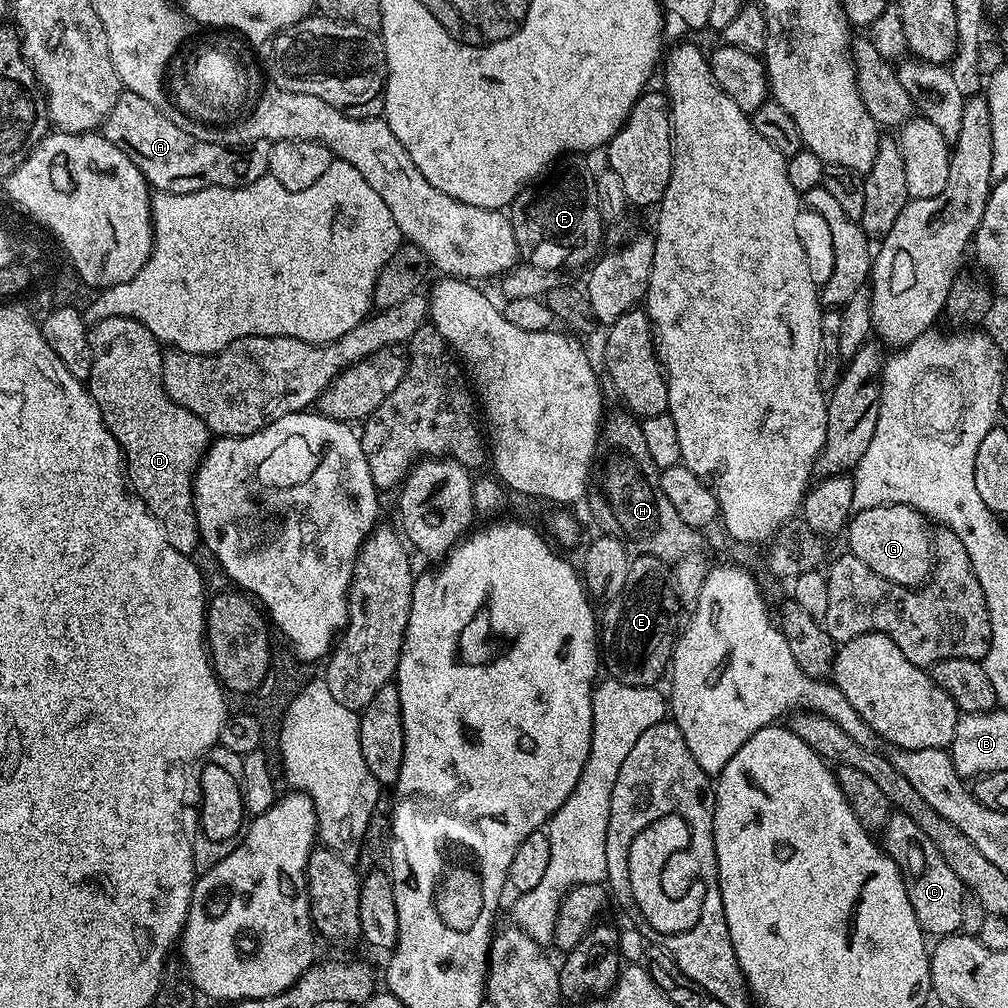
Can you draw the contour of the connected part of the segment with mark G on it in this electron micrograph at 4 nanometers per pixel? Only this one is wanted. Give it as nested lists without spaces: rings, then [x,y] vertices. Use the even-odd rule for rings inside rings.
[[[883,504],[856,512],[846,525],[847,551],[866,562],[874,574],[903,588],[917,587],[932,575],[934,563],[932,536],[924,523],[926,520],[921,513],[901,504]]]

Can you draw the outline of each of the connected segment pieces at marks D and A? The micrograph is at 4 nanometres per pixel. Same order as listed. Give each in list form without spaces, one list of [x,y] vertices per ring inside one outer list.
[[[106,318],[91,325],[88,330],[90,348],[90,374],[86,381],[88,393],[94,398],[101,418],[114,434],[114,438],[124,451],[126,471],[135,495],[143,500],[150,514],[160,523],[160,529],[166,534],[166,542],[186,557],[201,547],[200,531],[196,525],[196,511],[192,505],[192,480],[196,477],[196,468],[204,458],[210,443],[208,427],[190,410],[175,404],[166,394],[162,378],[164,352],[159,340],[134,318]]]
[[[127,90],[121,91],[118,102],[114,102],[102,125],[102,134],[138,166],[149,186],[156,192],[170,194],[190,194],[203,188],[241,188],[244,184],[258,182],[258,178],[268,175],[273,145],[270,140],[256,140],[247,145],[246,150],[237,150],[194,138],[187,127],[170,122],[146,102],[146,98],[138,98],[138,94]]]

